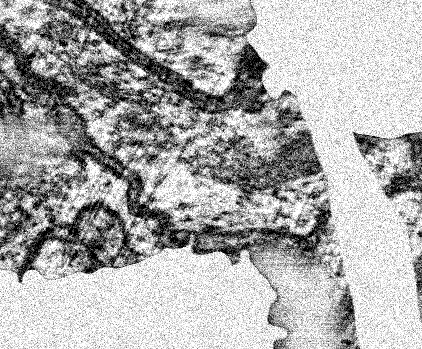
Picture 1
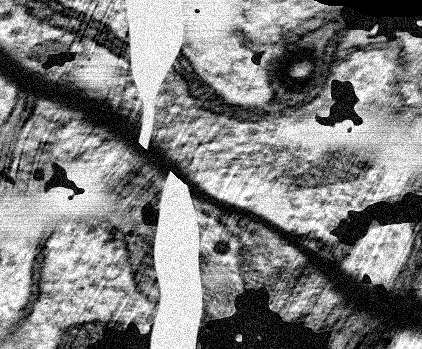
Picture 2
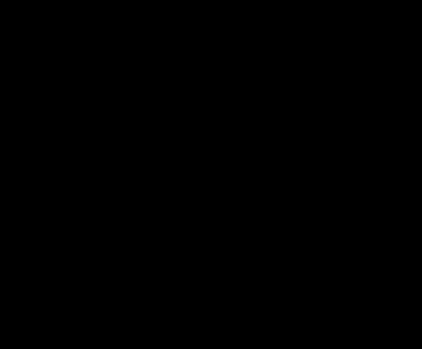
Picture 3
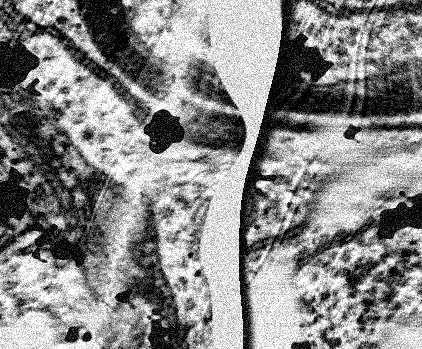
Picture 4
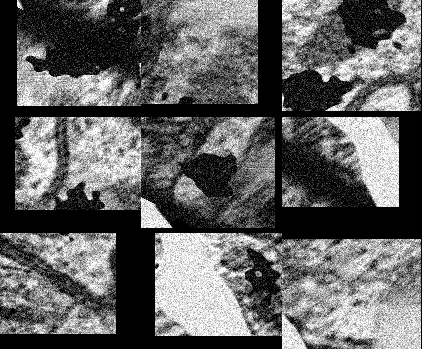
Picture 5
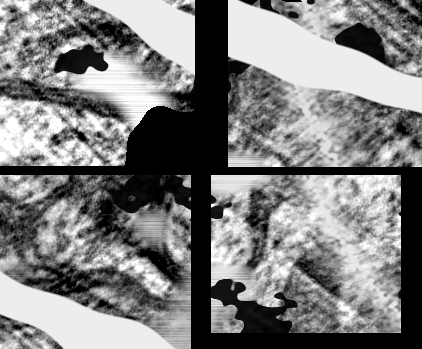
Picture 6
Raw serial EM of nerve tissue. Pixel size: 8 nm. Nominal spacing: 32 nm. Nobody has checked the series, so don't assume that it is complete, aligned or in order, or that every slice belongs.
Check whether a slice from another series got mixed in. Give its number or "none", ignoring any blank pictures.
4

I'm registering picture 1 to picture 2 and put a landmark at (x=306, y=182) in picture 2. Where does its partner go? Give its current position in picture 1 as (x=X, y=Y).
(x=260, y=183)

